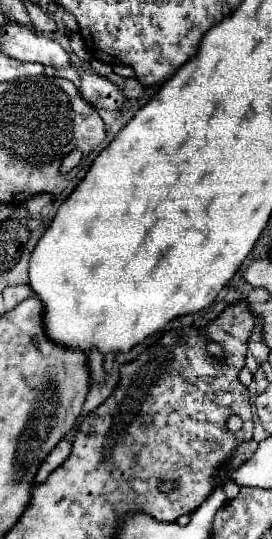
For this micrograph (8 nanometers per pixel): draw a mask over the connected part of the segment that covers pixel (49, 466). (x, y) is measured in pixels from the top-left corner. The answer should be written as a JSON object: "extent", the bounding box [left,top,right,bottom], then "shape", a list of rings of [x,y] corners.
{"extent":[36,439,70,485],"shape":[[[62,439],[62,441],[50,451],[50,455],[42,461],[42,465],[40,465],[40,469],[38,469],[38,475],[36,475],[36,483],[38,483],[38,485],[44,483],[46,477],[68,459],[68,455],[70,455],[70,443],[68,443],[66,439]]]}

